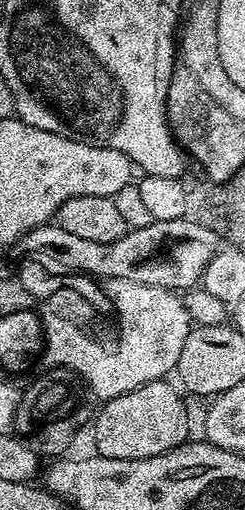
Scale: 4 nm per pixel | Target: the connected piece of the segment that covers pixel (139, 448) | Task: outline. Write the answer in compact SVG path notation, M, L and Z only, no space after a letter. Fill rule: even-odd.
M159 380L149 382L132 392L124 392L115 398L105 399L101 403L102 411L98 419L92 422L94 435L96 436L96 448L103 458L147 458L148 456L160 456L172 448L182 445L191 437L190 414L182 403L183 395L177 385L169 386L169 381Z

